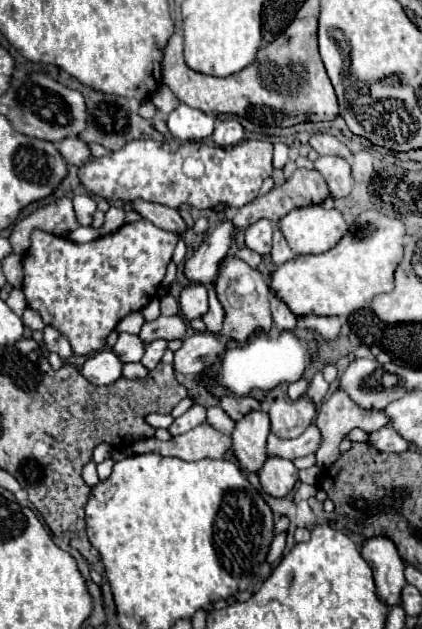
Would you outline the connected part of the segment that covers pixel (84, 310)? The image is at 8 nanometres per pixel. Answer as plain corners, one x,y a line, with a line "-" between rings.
147,219
127,223
115,233
83,245
35,229
23,257
27,305
39,311
45,325
55,327
71,343
75,355
95,353
125,315
141,311
155,297
175,245
175,233
163,231

